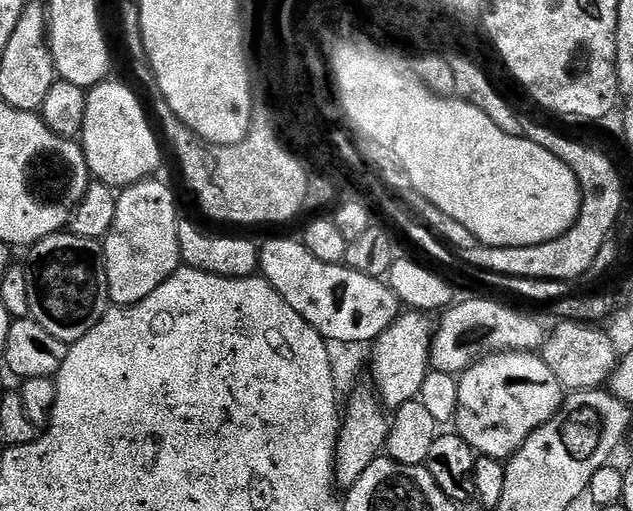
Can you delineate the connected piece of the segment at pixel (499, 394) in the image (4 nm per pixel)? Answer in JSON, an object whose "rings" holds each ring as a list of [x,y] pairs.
{"rings":[[[533,351],[489,353],[460,374],[457,386],[459,387],[459,407],[455,418],[457,436],[463,438],[474,453],[500,462],[517,453],[519,447],[523,447],[523,443],[536,429],[546,425],[561,408],[563,400],[559,379],[555,379],[551,367],[547,367],[544,359]]]}

